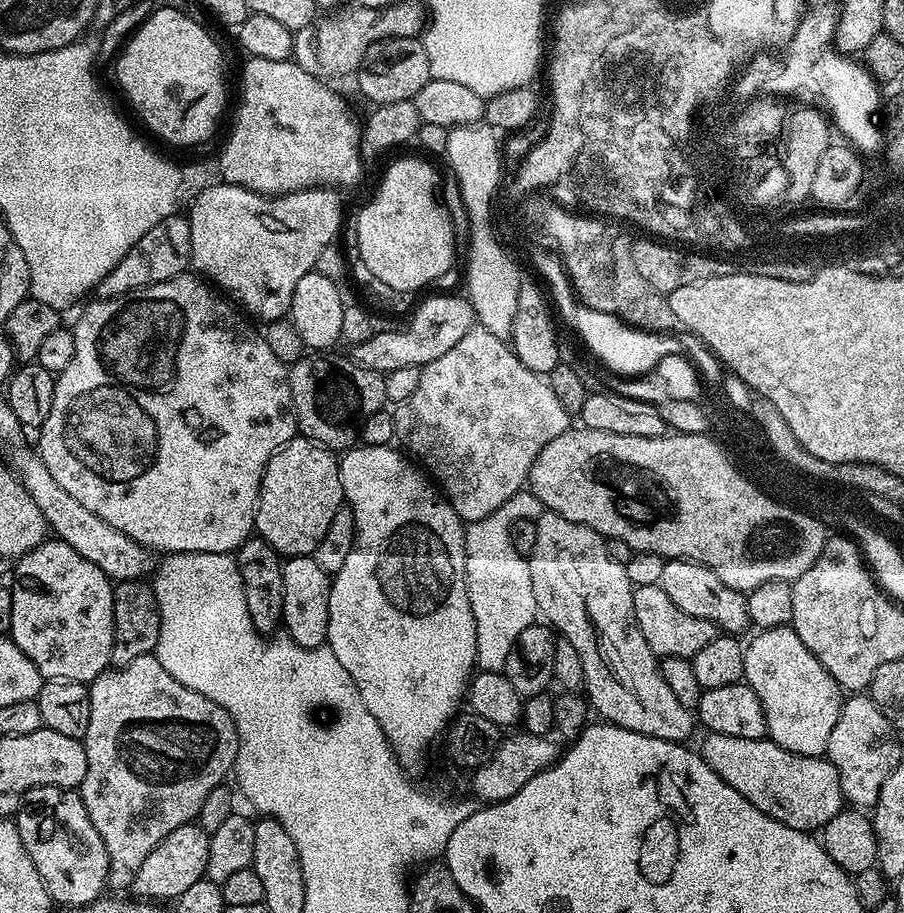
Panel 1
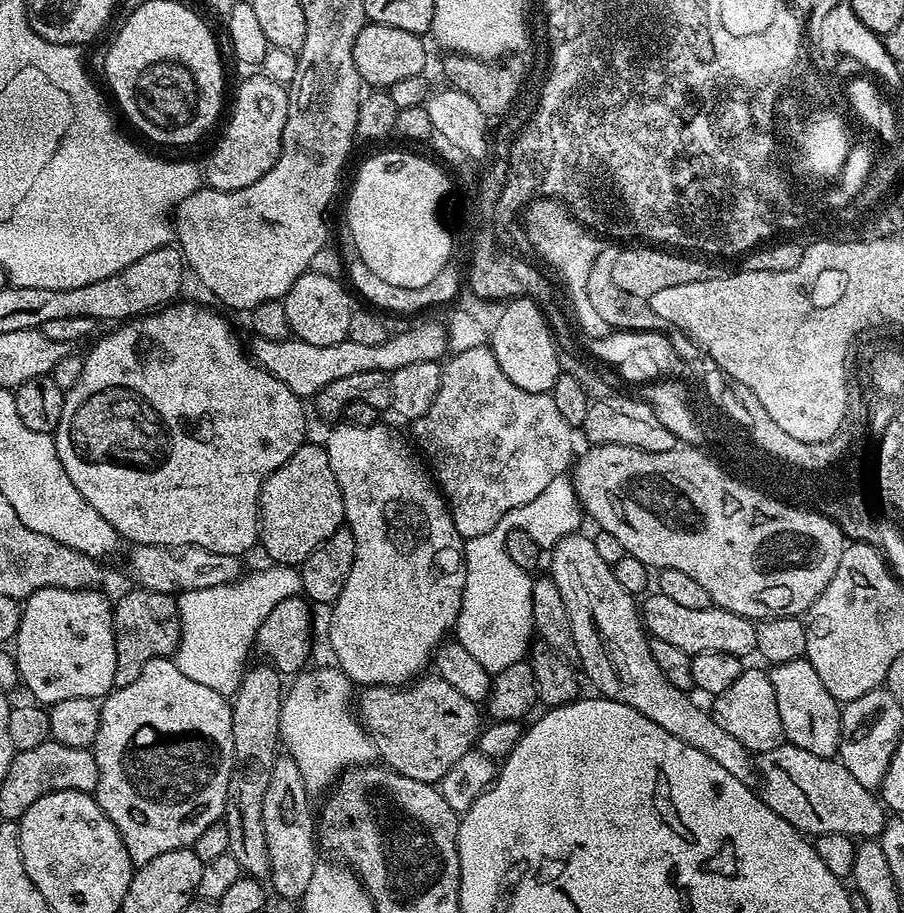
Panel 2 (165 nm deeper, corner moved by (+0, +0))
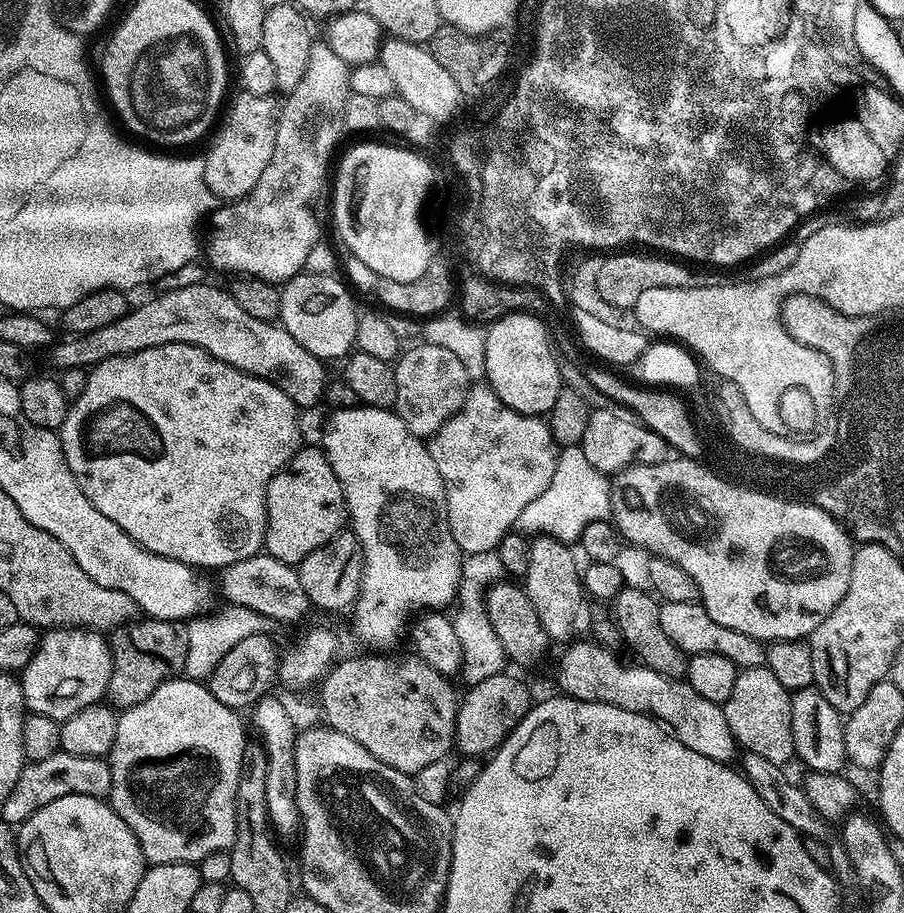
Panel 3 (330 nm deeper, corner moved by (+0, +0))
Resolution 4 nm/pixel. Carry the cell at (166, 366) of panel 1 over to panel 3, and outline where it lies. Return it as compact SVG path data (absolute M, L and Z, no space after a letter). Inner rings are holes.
M167 344L150 350L138 350L138 354L115 356L95 365L88 372L86 390L82 390L78 399L71 401L66 422L58 430L58 435L66 462L82 494L86 494L92 505L102 510L102 514L106 514L106 518L110 518L110 522L114 522L114 526L122 529L135 544L140 544L162 558L177 560L197 570L208 570L204 568L223 570L234 562L242 562L257 555L264 547L264 531L268 525L266 514L268 484L302 447L300 420L296 415L298 415L296 404L286 394L282 394L278 386L222 362L206 354L206 350L198 346Z

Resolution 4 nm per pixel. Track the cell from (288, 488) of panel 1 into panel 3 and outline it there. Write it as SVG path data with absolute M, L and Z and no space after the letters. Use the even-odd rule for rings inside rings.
M301 447L270 481L266 494L266 514L268 525L264 531L263 551L283 564L299 565L306 554L318 550L318 546L345 531L348 507L342 486L319 447Z

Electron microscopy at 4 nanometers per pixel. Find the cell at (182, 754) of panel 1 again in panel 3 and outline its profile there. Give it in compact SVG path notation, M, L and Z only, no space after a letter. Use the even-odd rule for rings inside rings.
M177 678L168 680L146 702L138 702L138 706L125 708L119 713L118 734L114 738L112 751L108 753L106 759L108 765L112 767L112 791L110 793L110 803L113 810L130 826L134 838L138 838L140 849L145 861L149 865L154 864L194 864L199 865L206 854L215 852L228 852L233 842L236 840L236 795L238 794L238 782L244 772L244 750L246 739L244 740L244 724L240 721L241 713L235 708L226 706L214 698L214 694L208 689L207 683L191 678Z

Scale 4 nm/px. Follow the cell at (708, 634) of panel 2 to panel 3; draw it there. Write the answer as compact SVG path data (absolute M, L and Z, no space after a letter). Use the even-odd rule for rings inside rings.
M691 600L690 602L663 601L660 604L662 630L670 637L670 642L678 646L689 656L698 654L722 654L722 658L730 658L737 669L762 668L766 664L766 644L758 638L750 638L750 634L741 634L738 630L730 630L730 626L721 626L714 622L710 614L706 614L704 605Z

